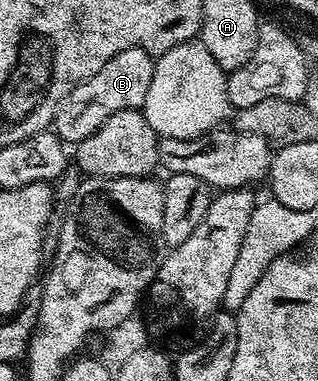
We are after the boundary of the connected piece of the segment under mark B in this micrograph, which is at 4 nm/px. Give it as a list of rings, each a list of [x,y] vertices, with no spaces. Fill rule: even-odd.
[[[134,46],[125,48],[125,52],[117,52],[117,56],[113,56],[113,60],[105,64],[105,68],[101,68],[101,72],[77,83],[69,92],[69,96],[65,96],[55,114],[54,133],[58,134],[64,143],[77,144],[93,136],[97,128],[101,128],[101,124],[109,120],[109,116],[122,110],[139,110],[145,104],[145,96],[153,80],[154,67],[155,58],[141,48]]]

